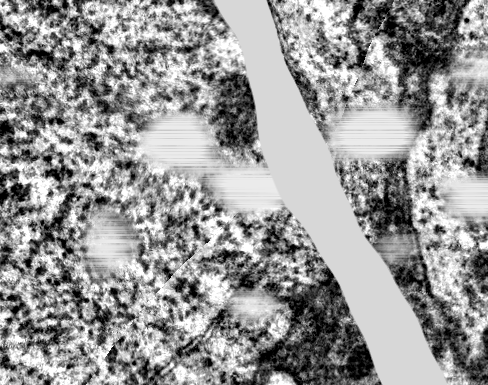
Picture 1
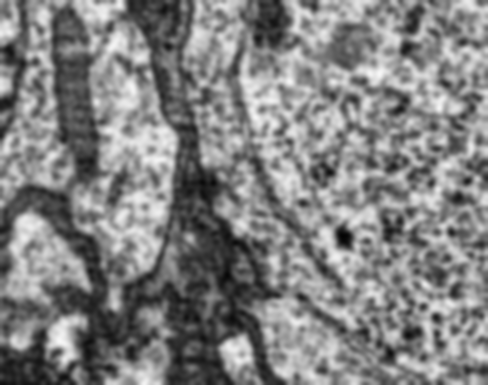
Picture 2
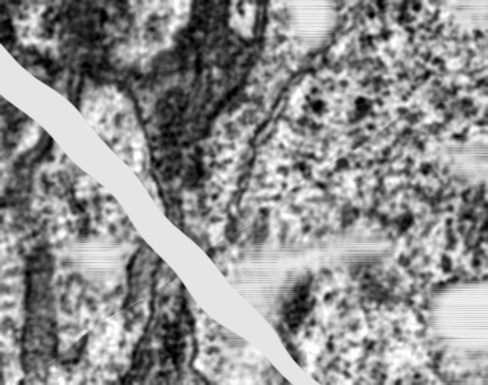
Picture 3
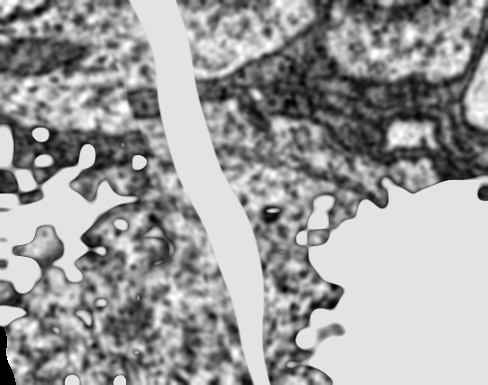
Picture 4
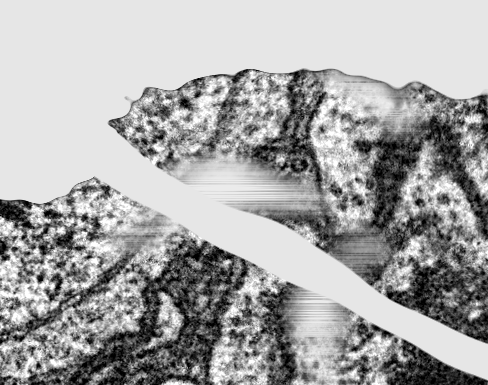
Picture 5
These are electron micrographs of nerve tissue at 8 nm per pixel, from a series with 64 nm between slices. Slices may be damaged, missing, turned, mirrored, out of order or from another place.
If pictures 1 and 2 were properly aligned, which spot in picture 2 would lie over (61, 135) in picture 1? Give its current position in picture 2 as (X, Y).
(456, 55)

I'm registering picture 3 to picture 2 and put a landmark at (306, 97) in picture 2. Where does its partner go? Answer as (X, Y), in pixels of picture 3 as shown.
(326, 222)

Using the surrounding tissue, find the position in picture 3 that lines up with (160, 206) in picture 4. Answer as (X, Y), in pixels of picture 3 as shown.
(269, 225)

